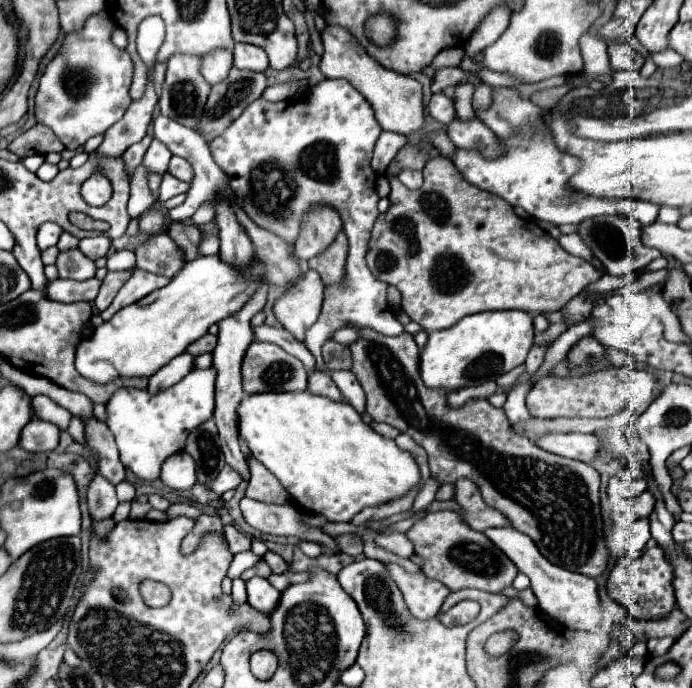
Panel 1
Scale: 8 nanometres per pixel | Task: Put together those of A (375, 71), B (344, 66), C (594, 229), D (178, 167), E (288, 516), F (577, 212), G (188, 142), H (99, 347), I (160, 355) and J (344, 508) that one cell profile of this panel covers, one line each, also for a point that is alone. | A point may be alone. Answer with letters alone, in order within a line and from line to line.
A B
C
D
E
F
G
H I
J

